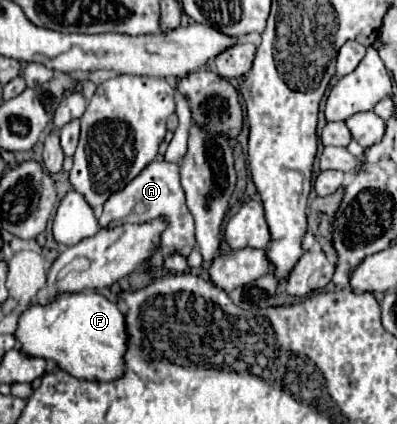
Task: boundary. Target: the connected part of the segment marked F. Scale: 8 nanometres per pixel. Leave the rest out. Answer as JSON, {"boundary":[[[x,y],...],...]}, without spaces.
{"boundary":[[[96,291],[62,293],[48,305],[32,305],[18,319],[16,339],[32,357],[52,359],[60,369],[84,381],[116,381],[124,377],[128,333],[124,313]]]}

